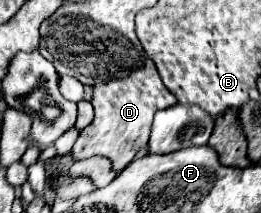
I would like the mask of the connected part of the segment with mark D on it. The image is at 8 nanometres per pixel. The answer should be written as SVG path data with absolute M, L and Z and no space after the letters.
M151 60L145 62L145 66L137 72L133 72L127 78L111 80L107 84L95 84L95 94L91 100L95 108L93 122L81 130L81 136L77 138L71 156L75 160L91 158L91 156L107 156L113 164L113 172L119 174L127 162L135 158L135 154L147 146L149 130L153 116L159 108L175 106L175 96L165 88L155 64Z

